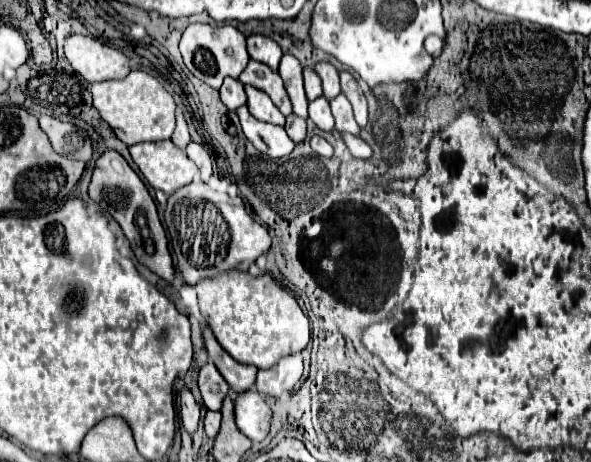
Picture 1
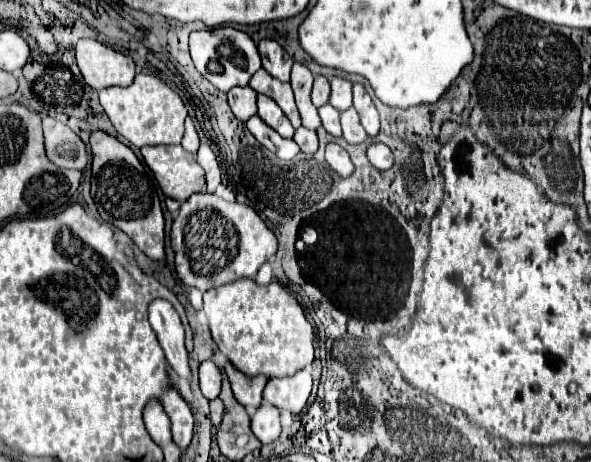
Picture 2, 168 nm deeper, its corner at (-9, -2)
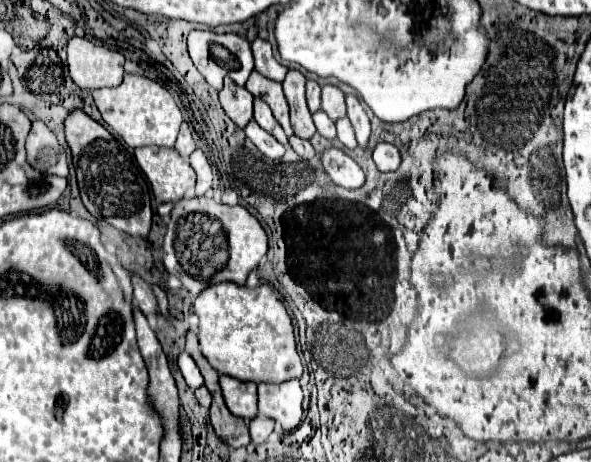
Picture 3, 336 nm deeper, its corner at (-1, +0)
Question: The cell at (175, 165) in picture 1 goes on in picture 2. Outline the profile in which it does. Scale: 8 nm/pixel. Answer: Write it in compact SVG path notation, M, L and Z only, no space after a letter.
M147 146L141 148L145 164L155 174L165 196L183 202L205 188L205 172L193 154L181 146Z

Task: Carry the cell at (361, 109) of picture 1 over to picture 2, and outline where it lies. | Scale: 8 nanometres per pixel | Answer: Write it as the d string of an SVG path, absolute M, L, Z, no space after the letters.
M353 84L353 106L361 118L365 132L373 138L379 132L379 112L371 102L371 96L365 92L361 84Z

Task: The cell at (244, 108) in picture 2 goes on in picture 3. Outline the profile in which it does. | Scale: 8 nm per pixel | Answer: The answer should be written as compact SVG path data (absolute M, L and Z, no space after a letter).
M225 78L225 86L219 92L219 100L221 100L225 114L237 126L245 128L245 124L253 118L253 96L245 88L233 84L233 80Z

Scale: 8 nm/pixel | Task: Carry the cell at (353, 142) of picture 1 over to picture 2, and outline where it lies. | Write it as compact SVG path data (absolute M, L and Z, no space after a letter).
M371 144L367 150L369 162L379 170L389 170L393 166L393 154L385 144Z

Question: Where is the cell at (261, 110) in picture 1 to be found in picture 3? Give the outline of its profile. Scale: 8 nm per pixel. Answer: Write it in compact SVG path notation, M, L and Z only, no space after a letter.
M255 100L255 114L253 114L253 118L255 118L255 122L257 122L263 130L267 130L269 134L273 134L281 144L287 146L287 136L285 136L283 128L277 124L275 116L269 112L269 106L267 106L263 100Z

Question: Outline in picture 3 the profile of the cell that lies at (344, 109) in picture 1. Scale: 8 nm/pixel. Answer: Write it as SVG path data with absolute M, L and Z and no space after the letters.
M341 118L341 120L337 120L335 124L337 124L337 138L343 142L343 146L347 146L349 150L357 148L357 140L355 140L355 136L353 136L353 126L351 126L351 122L349 122L347 118Z

